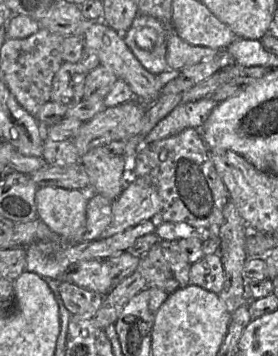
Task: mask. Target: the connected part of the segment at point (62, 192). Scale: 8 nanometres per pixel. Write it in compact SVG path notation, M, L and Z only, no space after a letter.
M38 187L37 217L67 242L86 222L87 199L87 192L82 190Z

